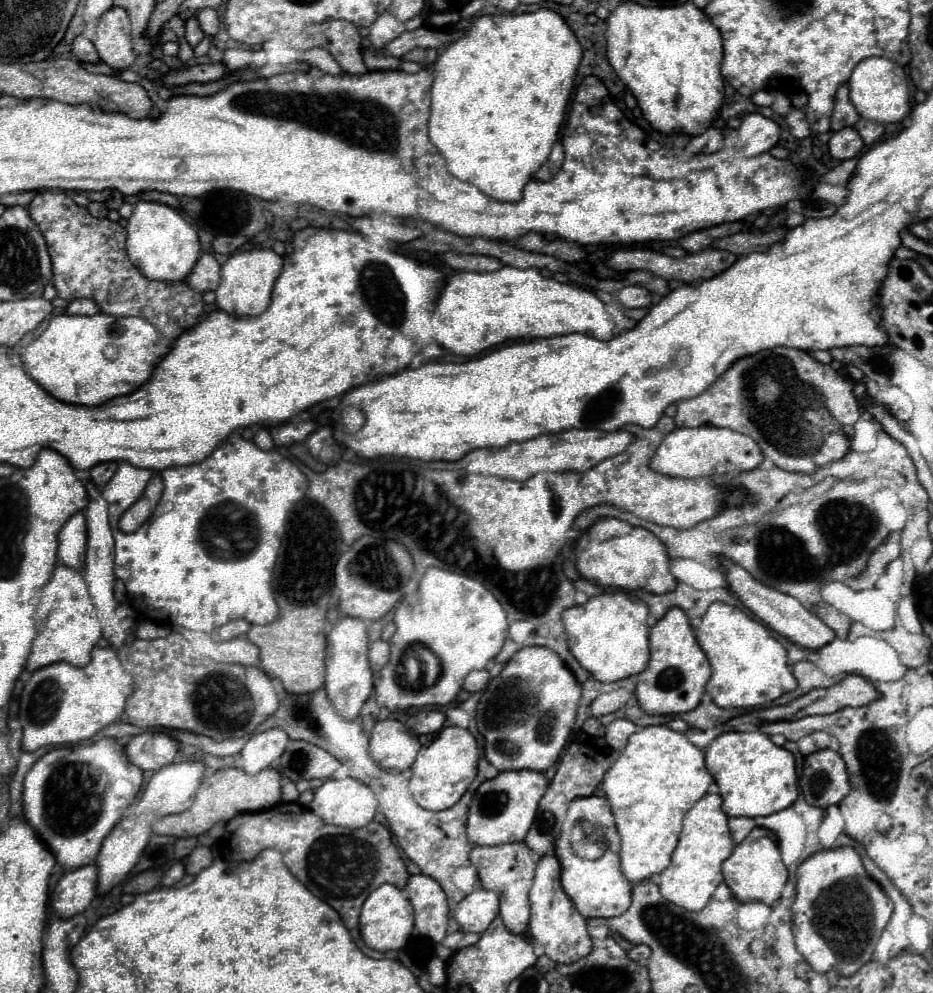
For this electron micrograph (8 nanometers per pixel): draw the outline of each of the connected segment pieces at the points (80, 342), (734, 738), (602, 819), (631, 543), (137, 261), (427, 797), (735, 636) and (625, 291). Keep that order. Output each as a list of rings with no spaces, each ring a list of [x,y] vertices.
[[[104,312],[94,316],[52,316],[40,338],[22,352],[26,372],[54,398],[70,404],[100,406],[112,398],[136,392],[166,358],[172,344],[146,318],[116,318]]]
[[[728,730],[714,738],[706,748],[706,768],[720,786],[720,796],[724,798],[722,810],[728,816],[768,816],[792,806],[798,798],[794,756],[786,748],[776,746],[760,730]]]
[[[604,796],[572,800],[566,822],[556,838],[556,858],[562,866],[562,888],[584,918],[620,916],[632,902],[632,882],[620,870],[620,836]]]
[[[600,518],[586,532],[582,532],[578,542],[576,570],[582,578],[598,586],[668,592],[668,588],[676,584],[676,578],[668,570],[668,552],[664,544],[646,528],[632,526],[618,518]]]
[[[138,202],[127,220],[126,252],[132,264],[150,280],[186,280],[200,256],[200,242],[194,227],[179,210],[160,202]]]
[[[448,726],[432,742],[424,744],[412,764],[410,792],[426,810],[446,810],[454,806],[476,778],[480,752],[476,739],[468,730]]]
[[[716,602],[708,608],[702,624],[696,628],[696,640],[706,652],[712,676],[706,692],[720,708],[754,708],[770,704],[796,688],[796,678],[788,668],[786,648],[758,620],[736,606]]]
[[[624,286],[618,292],[618,302],[624,308],[648,308],[652,304],[652,298],[644,286]]]

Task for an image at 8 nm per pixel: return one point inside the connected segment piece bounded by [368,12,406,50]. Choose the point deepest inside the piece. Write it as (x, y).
(386, 28)

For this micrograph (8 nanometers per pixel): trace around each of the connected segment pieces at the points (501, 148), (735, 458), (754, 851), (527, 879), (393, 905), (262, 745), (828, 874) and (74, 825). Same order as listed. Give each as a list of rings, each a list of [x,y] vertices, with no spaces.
[[[540,8],[512,16],[478,16],[470,30],[438,56],[432,70],[434,84],[428,132],[452,176],[476,184],[476,188],[494,200],[518,200],[524,184],[532,180],[550,156],[580,58],[582,48],[574,32],[556,10]]]
[[[700,426],[700,428],[676,428],[672,430],[656,454],[650,460],[650,468],[654,472],[676,476],[676,478],[702,478],[712,474],[730,474],[730,472],[746,472],[754,470],[762,464],[764,454],[758,444],[740,432],[732,432],[730,428],[716,426]]]
[[[754,828],[722,864],[724,882],[730,886],[734,898],[738,900],[760,900],[764,904],[774,904],[788,878],[788,870],[782,862],[780,850],[776,848],[776,836],[766,828]]]
[[[524,842],[500,844],[500,846],[474,846],[470,852],[470,862],[478,870],[482,888],[500,894],[500,916],[506,928],[516,934],[528,932],[528,918],[530,918],[528,890],[532,886],[538,854],[532,852]]]
[[[382,884],[366,898],[366,902],[362,906],[362,914],[360,914],[360,932],[362,932],[362,940],[370,948],[374,948],[378,952],[400,950],[408,942],[412,930],[414,930],[412,904],[402,894],[402,890],[398,890],[392,884]]]
[[[270,728],[258,734],[252,734],[242,748],[242,768],[248,774],[256,774],[264,768],[268,768],[274,760],[278,760],[284,754],[284,748],[288,746],[290,738],[280,728]]]
[[[854,848],[820,850],[796,870],[792,930],[798,952],[818,974],[834,970],[840,976],[852,976],[868,964],[892,910],[892,900],[882,892],[876,880],[866,874]]]
[[[116,738],[90,744],[62,746],[44,754],[24,780],[24,816],[66,868],[92,864],[102,840],[120,822],[142,786],[142,770],[126,756],[126,746]]]

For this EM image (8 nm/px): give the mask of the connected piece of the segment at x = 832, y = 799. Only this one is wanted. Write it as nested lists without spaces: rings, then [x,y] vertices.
[[[818,750],[810,754],[798,784],[806,802],[818,808],[834,806],[850,792],[846,764],[834,750]]]

